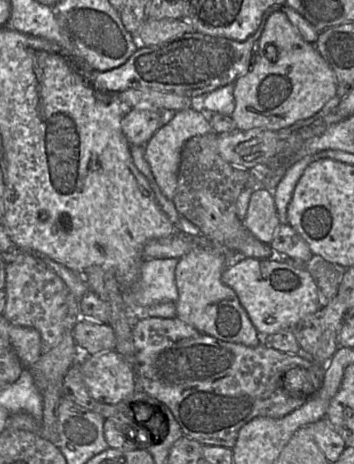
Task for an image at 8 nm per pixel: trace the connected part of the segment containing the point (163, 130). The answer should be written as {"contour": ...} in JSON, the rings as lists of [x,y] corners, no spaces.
{"contour":[[[194,108],[183,109],[177,111],[174,117],[167,124],[161,126],[143,146],[144,157],[150,166],[153,177],[167,199],[172,201],[175,197],[184,144],[192,137],[205,135],[211,131],[213,130],[207,113]]]}

